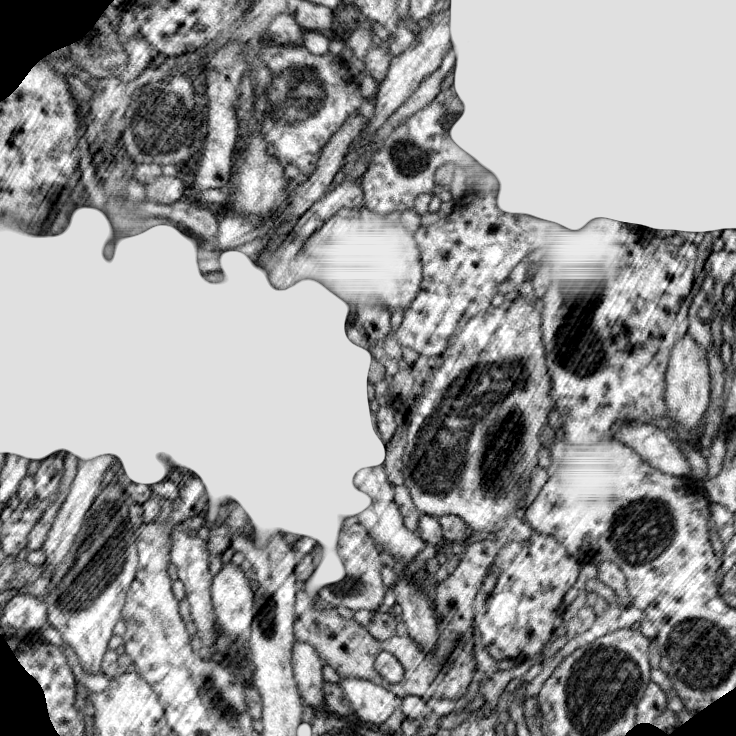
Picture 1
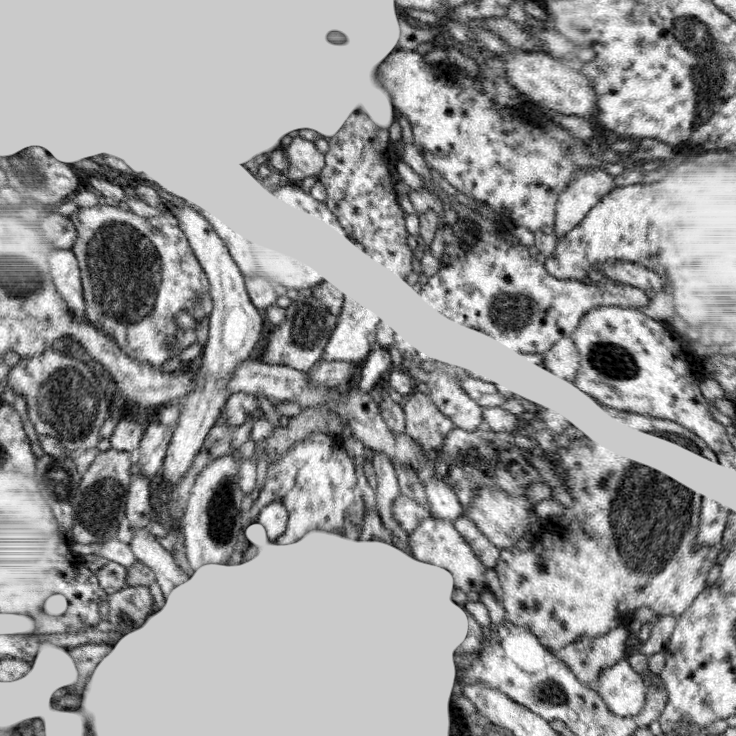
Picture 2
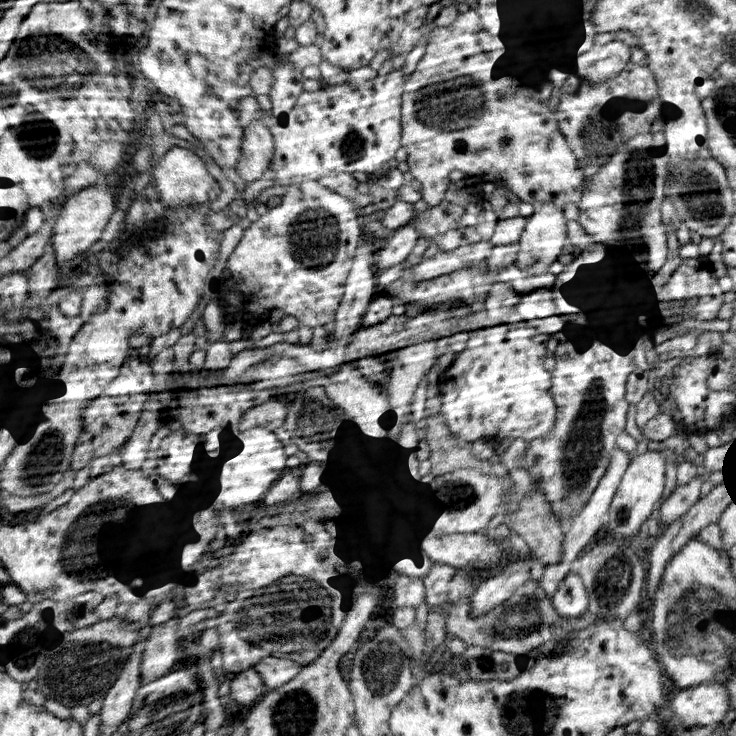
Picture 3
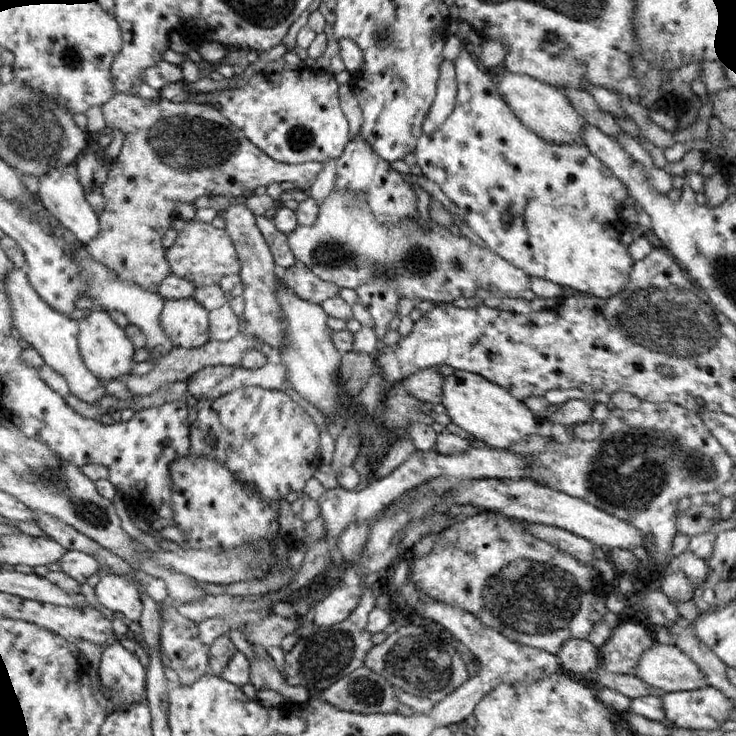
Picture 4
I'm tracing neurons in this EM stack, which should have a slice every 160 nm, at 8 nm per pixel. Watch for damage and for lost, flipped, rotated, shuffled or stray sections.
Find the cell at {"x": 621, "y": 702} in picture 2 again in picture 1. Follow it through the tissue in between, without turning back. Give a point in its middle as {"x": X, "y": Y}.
{"x": 305, "y": 662}

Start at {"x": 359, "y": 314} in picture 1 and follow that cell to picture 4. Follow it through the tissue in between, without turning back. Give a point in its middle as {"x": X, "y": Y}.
{"x": 423, "y": 387}

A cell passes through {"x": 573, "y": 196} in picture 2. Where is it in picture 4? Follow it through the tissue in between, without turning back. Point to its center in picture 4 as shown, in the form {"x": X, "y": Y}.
{"x": 445, "y": 86}

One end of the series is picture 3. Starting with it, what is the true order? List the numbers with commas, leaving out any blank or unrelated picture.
3, 2, 4, 1

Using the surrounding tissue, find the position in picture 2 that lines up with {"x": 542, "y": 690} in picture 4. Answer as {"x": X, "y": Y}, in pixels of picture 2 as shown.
{"x": 38, "y": 273}

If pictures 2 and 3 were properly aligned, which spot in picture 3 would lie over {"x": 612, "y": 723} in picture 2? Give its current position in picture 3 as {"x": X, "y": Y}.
{"x": 634, "y": 83}

